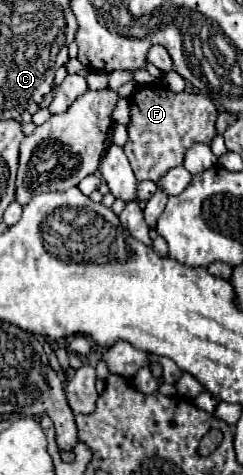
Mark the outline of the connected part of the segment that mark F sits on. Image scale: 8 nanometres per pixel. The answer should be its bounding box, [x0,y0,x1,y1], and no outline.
[125,84,217,182]

